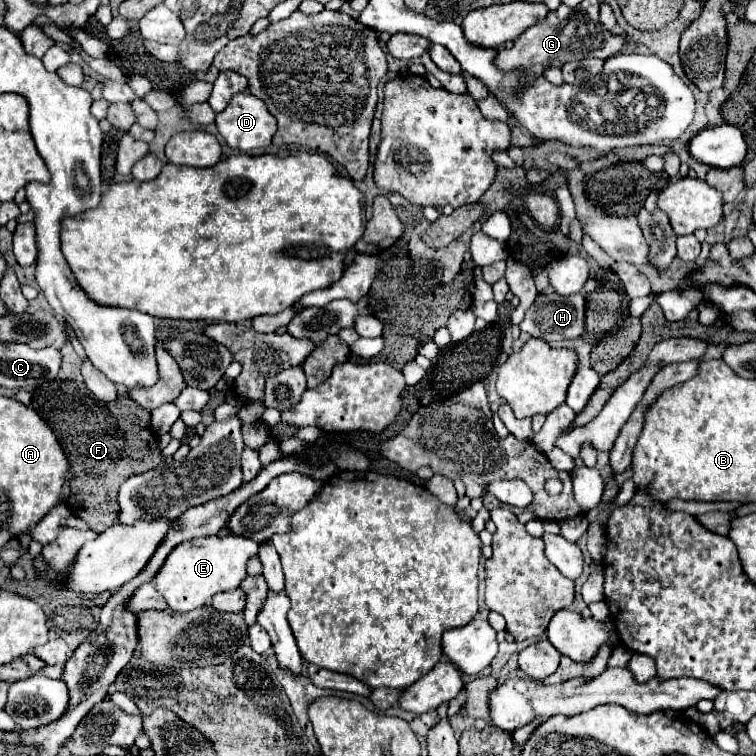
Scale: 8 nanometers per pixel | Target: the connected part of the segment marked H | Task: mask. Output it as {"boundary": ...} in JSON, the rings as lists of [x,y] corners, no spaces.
{"boundary":[[[580,293],[560,297],[538,295],[526,311],[520,329],[532,337],[542,337],[548,343],[574,339],[584,333],[584,297]]]}

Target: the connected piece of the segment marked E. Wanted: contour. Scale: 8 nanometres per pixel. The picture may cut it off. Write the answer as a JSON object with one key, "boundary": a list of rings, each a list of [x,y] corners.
{"boundary":[[[228,533],[184,541],[168,555],[152,583],[164,595],[168,607],[174,611],[192,611],[198,607],[206,607],[216,593],[240,587],[242,579],[246,577],[248,559],[256,553],[256,541]]]}

